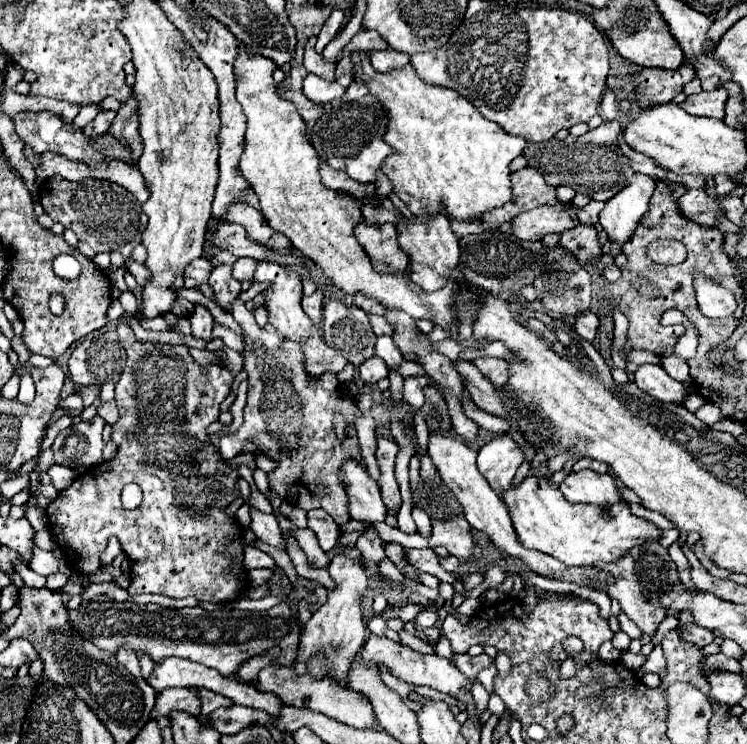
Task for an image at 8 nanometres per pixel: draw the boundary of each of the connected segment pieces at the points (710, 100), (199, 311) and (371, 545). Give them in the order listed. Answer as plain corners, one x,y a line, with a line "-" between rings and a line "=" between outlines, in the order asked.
719,88
713,92
701,92
697,96
687,96
685,102
681,102
679,106
687,114
693,114
693,116
707,116
707,118
723,120
725,102
727,102
727,90
=
195,304
195,310
193,314
189,316
191,320
191,328
193,328
193,336
197,338
203,338
205,342
209,342
213,336
211,336
211,330
213,330
213,316
211,312
201,306
201,304
=
367,526
359,540
357,540
357,548
361,550
363,554
363,560
365,560
365,572
369,576
373,576
377,572
377,564
385,558
385,552
383,552
383,540
379,538
377,530
373,526

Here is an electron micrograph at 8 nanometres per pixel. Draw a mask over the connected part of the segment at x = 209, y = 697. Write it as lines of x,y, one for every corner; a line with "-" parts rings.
201,690
201,700
203,700
203,708
201,708
201,714
209,714
221,706
231,706
233,700
221,696
221,694
215,694
211,690

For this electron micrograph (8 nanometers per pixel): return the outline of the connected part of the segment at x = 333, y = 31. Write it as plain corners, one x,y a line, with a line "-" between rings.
333,10
331,16
327,18
325,26
323,26
321,32
319,32
319,40
317,40
315,45
317,54
321,54
323,48
325,48
325,46
327,46
327,44
337,36
337,34
339,34
343,22
345,22
345,12
343,12
343,10

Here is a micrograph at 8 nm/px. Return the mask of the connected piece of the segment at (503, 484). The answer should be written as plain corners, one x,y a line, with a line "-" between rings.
507,434
487,442
477,454
479,472
487,478
487,482
491,482
491,488
497,490
499,496
503,490
509,490
521,462
523,452

